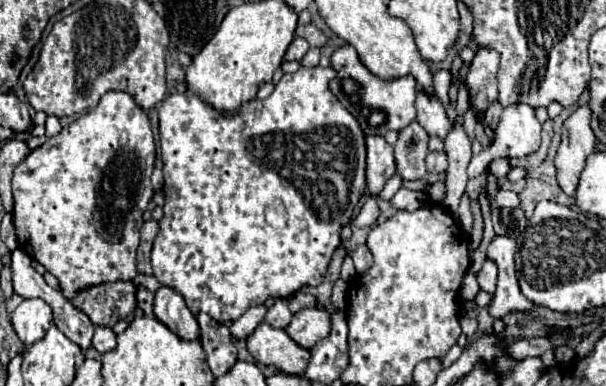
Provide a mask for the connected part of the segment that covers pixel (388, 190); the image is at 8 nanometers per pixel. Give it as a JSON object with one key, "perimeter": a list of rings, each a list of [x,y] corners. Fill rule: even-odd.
{"perimeter":[[[396,174],[396,176],[392,176],[388,182],[386,182],[386,186],[384,186],[384,190],[378,194],[378,198],[382,198],[382,200],[390,200],[396,192],[398,192],[398,188],[400,188],[400,184],[402,184],[402,178]]]}

